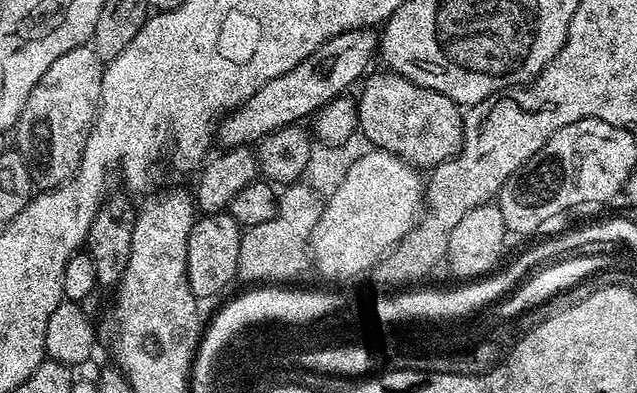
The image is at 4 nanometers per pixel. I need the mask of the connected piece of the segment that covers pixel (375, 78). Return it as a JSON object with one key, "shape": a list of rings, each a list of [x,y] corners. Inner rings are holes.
{"shape":[[[371,73],[365,79],[367,82],[366,87],[362,90],[362,95],[357,95],[356,98],[358,130],[370,141],[369,145],[379,150],[387,150],[388,153],[396,155],[397,158],[403,158],[405,162],[409,162],[415,168],[423,168],[422,166],[433,168],[440,165],[441,162],[453,158],[458,149],[462,147],[464,114],[458,103],[440,92],[424,88],[399,74],[381,73]]]}

